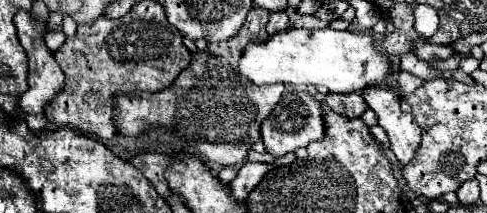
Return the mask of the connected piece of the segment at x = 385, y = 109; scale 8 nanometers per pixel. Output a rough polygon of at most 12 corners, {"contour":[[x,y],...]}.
{"contour":[[389,89],[361,97],[375,111],[389,147],[407,165],[421,143],[421,127],[401,113],[401,97]]}

